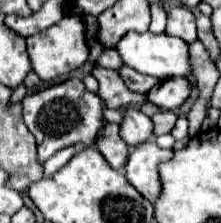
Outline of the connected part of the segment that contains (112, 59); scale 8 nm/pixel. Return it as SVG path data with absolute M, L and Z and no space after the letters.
M104 50L102 54L100 54L100 58L96 60L96 64L98 66L104 66L104 68L118 68L118 66L122 66L122 60L118 58L118 52L116 50Z

